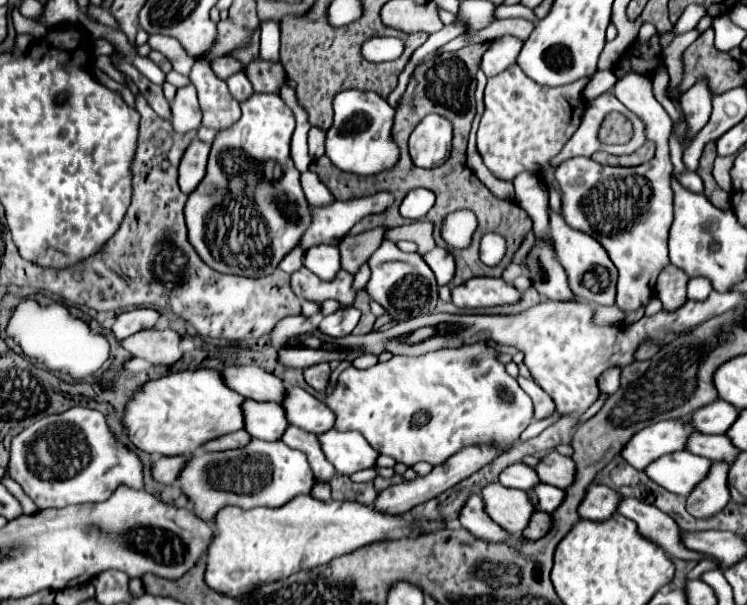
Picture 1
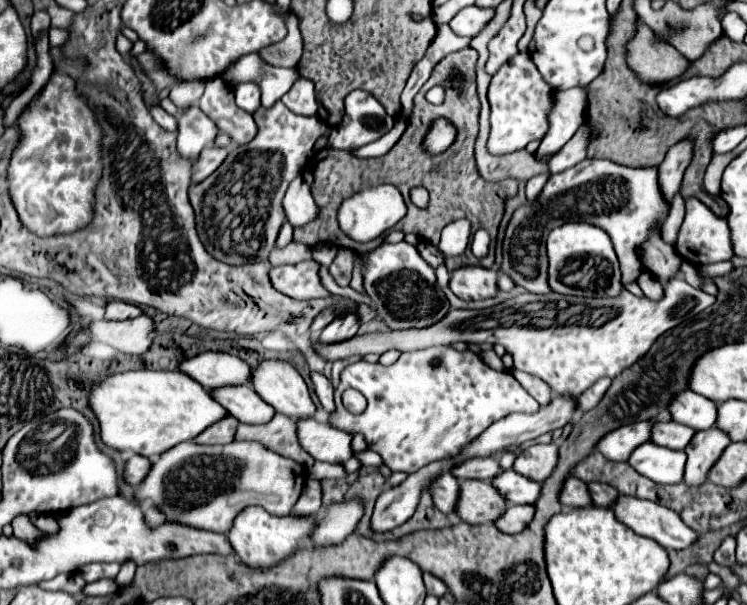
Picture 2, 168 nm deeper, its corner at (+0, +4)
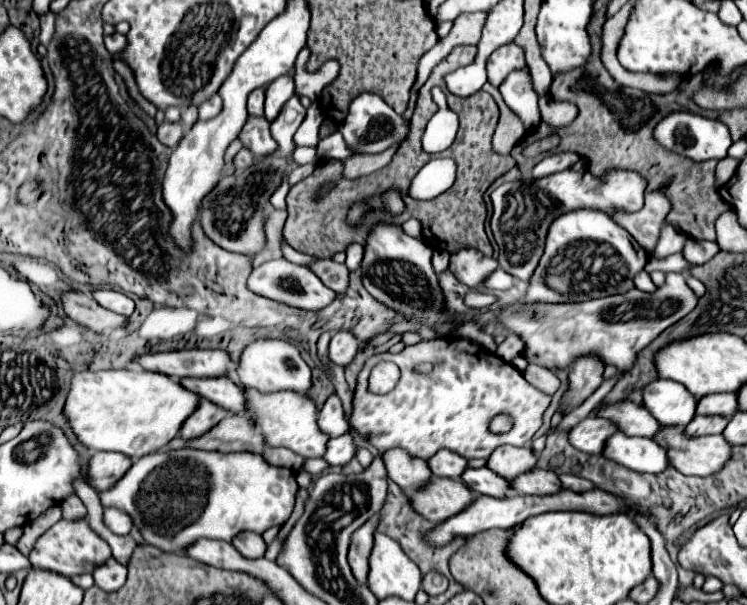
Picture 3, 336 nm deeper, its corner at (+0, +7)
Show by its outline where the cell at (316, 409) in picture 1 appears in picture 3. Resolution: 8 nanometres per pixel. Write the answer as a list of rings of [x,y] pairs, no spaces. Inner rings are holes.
[[[258,339],[250,343],[240,359],[238,367],[240,383],[248,389],[256,389],[260,393],[276,393],[276,391],[294,391],[300,395],[306,395],[312,387],[310,379],[310,367],[300,357],[298,349],[282,339]]]

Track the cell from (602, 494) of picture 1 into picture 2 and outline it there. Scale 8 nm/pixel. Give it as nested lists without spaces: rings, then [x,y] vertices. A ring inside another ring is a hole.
[[[568,476],[562,488],[562,494],[558,494],[562,506],[572,506],[572,508],[584,508],[584,506],[592,506],[590,494],[586,490],[586,482]]]

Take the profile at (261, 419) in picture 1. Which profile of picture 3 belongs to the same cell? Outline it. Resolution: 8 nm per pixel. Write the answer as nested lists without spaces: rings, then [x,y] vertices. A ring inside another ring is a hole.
[[[210,377],[210,379],[184,379],[184,387],[194,391],[196,395],[228,409],[230,413],[246,411],[246,393],[240,383],[230,377]]]

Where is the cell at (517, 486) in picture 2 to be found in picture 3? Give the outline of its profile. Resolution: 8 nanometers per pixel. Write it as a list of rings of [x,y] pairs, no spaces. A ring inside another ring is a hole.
[[[488,467],[482,469],[468,469],[462,479],[468,483],[468,487],[476,493],[476,495],[490,495],[490,497],[506,497],[510,491],[510,481],[500,477],[498,473],[494,473]]]

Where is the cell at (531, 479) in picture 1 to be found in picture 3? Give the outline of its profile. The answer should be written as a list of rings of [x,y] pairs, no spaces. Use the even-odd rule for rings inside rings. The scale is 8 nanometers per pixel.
[[[438,451],[432,459],[428,459],[428,463],[436,477],[460,479],[462,473],[468,469],[468,461],[454,451]]]

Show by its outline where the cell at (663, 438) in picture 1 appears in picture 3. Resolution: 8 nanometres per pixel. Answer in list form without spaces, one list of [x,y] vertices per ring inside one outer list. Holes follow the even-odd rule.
[[[588,415],[584,421],[580,421],[576,427],[570,429],[568,439],[576,449],[580,449],[584,453],[602,455],[606,441],[614,433],[620,433],[620,429],[614,421],[604,419],[604,417],[596,417],[596,415]]]

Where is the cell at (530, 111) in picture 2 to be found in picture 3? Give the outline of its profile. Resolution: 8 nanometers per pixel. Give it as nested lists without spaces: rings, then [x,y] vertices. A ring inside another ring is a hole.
[[[508,43],[508,45],[498,47],[498,51],[494,51],[490,55],[490,59],[488,59],[488,81],[494,87],[500,87],[512,71],[530,71],[530,69],[528,69],[528,63],[524,59],[524,51],[518,45]]]

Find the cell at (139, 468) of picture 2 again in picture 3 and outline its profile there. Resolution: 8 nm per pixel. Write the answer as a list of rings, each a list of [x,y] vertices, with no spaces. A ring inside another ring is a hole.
[[[94,453],[90,459],[88,483],[94,489],[110,489],[114,483],[122,479],[122,475],[128,471],[130,465],[132,459],[120,453]]]

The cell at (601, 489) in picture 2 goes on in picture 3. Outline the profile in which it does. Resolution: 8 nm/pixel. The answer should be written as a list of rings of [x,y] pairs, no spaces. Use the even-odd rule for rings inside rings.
[[[560,475],[560,481],[562,481],[562,487],[564,487],[564,489],[576,491],[576,493],[594,489],[594,483],[592,483],[592,481],[582,479],[582,477],[578,477],[578,475]]]

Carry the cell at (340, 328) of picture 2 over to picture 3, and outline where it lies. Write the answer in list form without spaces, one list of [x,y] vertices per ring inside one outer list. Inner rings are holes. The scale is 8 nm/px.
[[[338,331],[338,333],[334,333],[334,337],[328,345],[328,357],[332,363],[344,367],[356,355],[356,347],[358,347],[358,339],[354,339],[354,335],[350,331]]]

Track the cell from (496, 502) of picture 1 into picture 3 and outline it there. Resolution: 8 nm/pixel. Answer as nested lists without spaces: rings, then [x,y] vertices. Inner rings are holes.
[[[434,477],[434,483],[430,487],[426,487],[426,491],[412,491],[410,499],[414,501],[414,509],[418,513],[422,513],[428,521],[432,521],[432,523],[444,523],[446,519],[450,519],[450,517],[462,513],[466,507],[470,507],[474,503],[474,493],[460,479],[454,481],[454,479]]]

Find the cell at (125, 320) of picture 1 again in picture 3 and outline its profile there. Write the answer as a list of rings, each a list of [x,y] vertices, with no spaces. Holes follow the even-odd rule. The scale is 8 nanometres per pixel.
[[[100,289],[100,291],[94,291],[94,299],[104,307],[104,309],[110,309],[114,313],[120,313],[120,315],[126,315],[130,317],[132,311],[134,311],[134,301],[120,293],[120,291],[108,291],[108,289]]]

